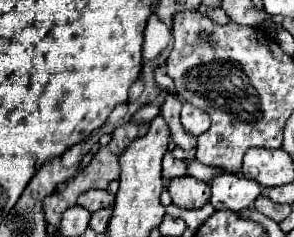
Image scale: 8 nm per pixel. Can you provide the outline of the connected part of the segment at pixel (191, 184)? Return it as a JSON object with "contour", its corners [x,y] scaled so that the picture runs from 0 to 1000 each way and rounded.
{"contour":[[[605,747],[571,772],[585,857],[626,882],[680,882],[714,848],[714,781],[660,747]]]}

